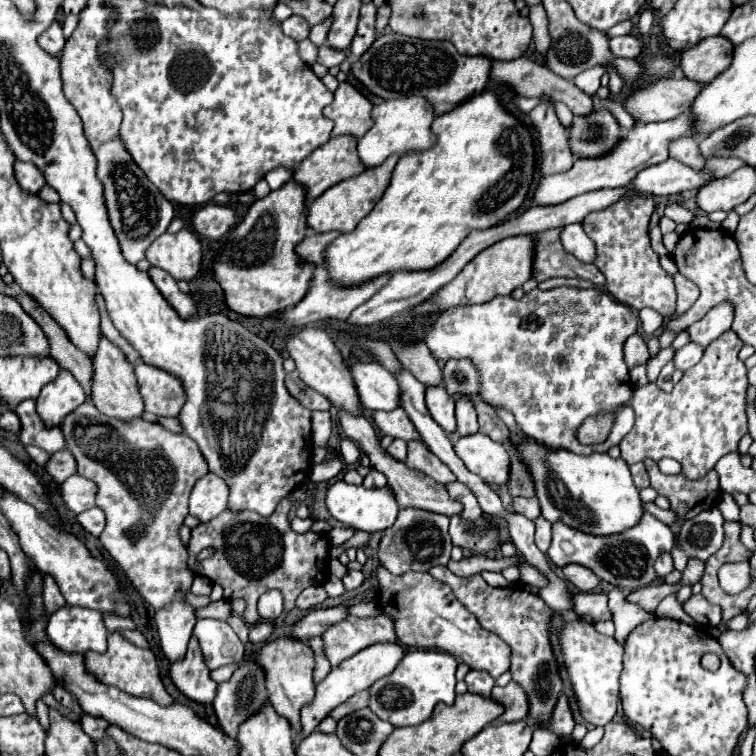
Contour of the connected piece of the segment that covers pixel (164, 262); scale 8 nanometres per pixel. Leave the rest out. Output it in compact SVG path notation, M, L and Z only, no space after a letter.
M184 226L182 230L178 230L176 234L170 234L170 232L164 232L164 236L158 236L146 250L146 258L166 270L174 280L186 280L190 282L198 270L200 270L200 262L202 262L202 244L200 244L200 238L198 234L190 228L190 226Z

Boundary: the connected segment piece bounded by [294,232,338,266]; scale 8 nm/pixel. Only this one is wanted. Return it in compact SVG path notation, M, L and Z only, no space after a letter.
M326 232L326 234L308 234L296 248L294 252L314 264L314 266L320 266L320 260L324 260L324 248L328 246L328 242L332 242L334 238L338 236L338 232Z

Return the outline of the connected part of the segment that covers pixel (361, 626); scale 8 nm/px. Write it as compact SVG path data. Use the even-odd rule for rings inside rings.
M384 614L374 618L348 616L348 620L328 628L322 640L330 664L340 664L342 660L372 644L396 642L396 632L392 620Z

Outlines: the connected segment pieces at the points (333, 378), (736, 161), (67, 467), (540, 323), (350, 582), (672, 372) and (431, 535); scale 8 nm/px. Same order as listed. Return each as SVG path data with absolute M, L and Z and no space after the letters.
M304 328L304 332L296 332L292 338L286 340L286 348L288 348L290 358L294 358L294 362L296 362L300 380L306 386L310 386L312 390L326 396L336 410L348 412L352 416L364 416L364 406L360 402L352 374L348 372L348 366L340 354L340 350L336 348L334 340L322 328Z
M712 156L708 158L705 166L712 172L713 176L718 179L728 176L737 169L745 166L746 164L740 160L740 158L719 158L718 156Z
M64 448L64 450L58 450L52 454L52 458L46 464L46 470L58 484L62 484L66 478L76 474L76 460L74 460L72 452L68 448Z
M552 288L548 292L532 290L524 294L522 300L514 300L512 296L496 296L494 300L480 306L460 306L442 312L434 324L426 328L426 344L436 360L450 358L468 358L478 370L478 394L492 408L506 410L514 414L518 428L552 448L570 450L580 456L588 456L594 452L608 452L608 448L620 444L620 440L634 426L634 410L632 406L620 408L616 414L614 430L608 440L598 446L582 446L576 440L578 426L592 414L608 410L612 406L626 404L632 400L634 384L630 382L630 370L624 362L624 342L628 336L636 334L638 318L632 310L608 296L608 292L600 288Z
M348 572L348 574L342 578L342 582L344 582L344 586L346 586L348 592L350 592L350 590L356 590L356 588L364 582L364 574L362 574L362 572Z
M668 362L668 364L662 368L662 372L660 372L658 380L656 380L656 386L662 388L662 390L666 390L666 392L670 392L670 390L674 388L674 384L682 378L682 374L684 374L684 372L676 370L674 362Z
M416 508L400 510L396 524L392 524L392 528L388 528L380 540L380 548L378 548L380 564L392 574L410 572L410 570L428 572L432 566L448 564L450 552L452 552L448 524L450 524L450 518L442 514L434 514L428 510L416 510Z

